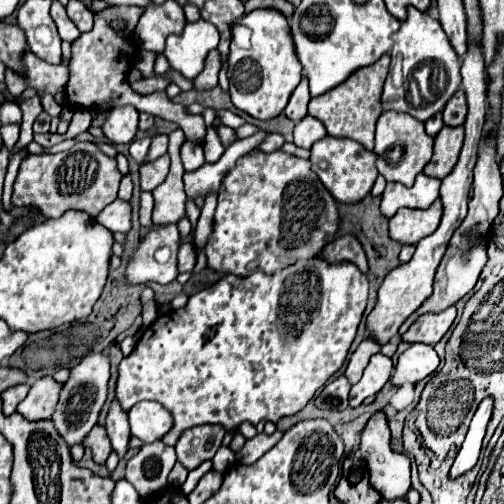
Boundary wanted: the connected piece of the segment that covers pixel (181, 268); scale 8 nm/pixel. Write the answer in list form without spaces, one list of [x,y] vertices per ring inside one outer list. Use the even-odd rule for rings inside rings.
[[[184,243],[178,251],[178,273],[192,273],[196,263],[194,247],[190,243]]]

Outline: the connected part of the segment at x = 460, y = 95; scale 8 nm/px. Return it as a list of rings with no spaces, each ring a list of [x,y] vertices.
[[[458,91],[442,111],[444,125],[448,125],[448,127],[462,125],[466,111],[468,111],[468,107],[466,107],[466,99],[464,99],[464,91]]]

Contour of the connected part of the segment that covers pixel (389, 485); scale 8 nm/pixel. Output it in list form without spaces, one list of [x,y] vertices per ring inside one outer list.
[[[376,413],[366,429],[362,431],[362,441],[360,441],[360,451],[362,457],[368,463],[370,469],[370,481],[372,487],[384,497],[384,499],[398,499],[398,497],[406,497],[408,489],[410,489],[410,459],[402,453],[396,453],[390,449],[390,429],[386,423],[384,413]]]

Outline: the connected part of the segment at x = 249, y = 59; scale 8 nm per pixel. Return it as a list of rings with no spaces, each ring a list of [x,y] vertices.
[[[252,11],[248,15],[242,15],[238,23],[252,31],[252,47],[240,49],[236,43],[230,45],[232,57],[228,79],[232,105],[254,119],[274,119],[284,111],[292,91],[302,79],[300,63],[296,63],[296,53],[292,47],[292,37],[288,35],[288,21],[284,15],[278,15],[278,11]]]

